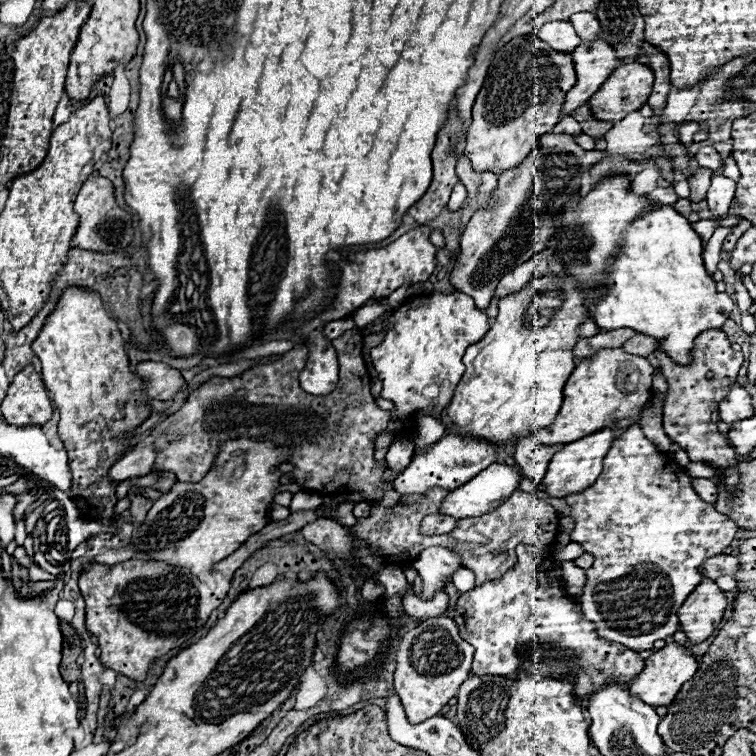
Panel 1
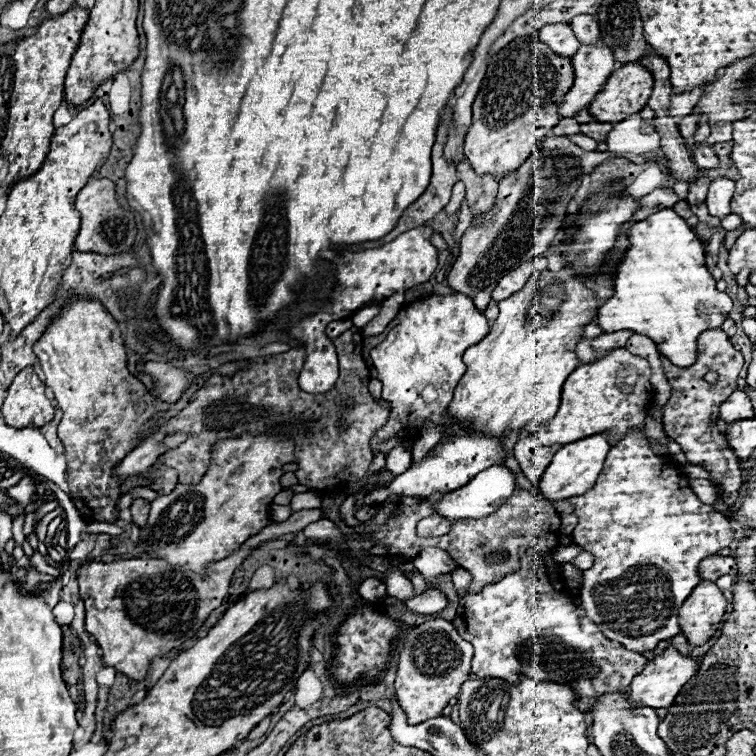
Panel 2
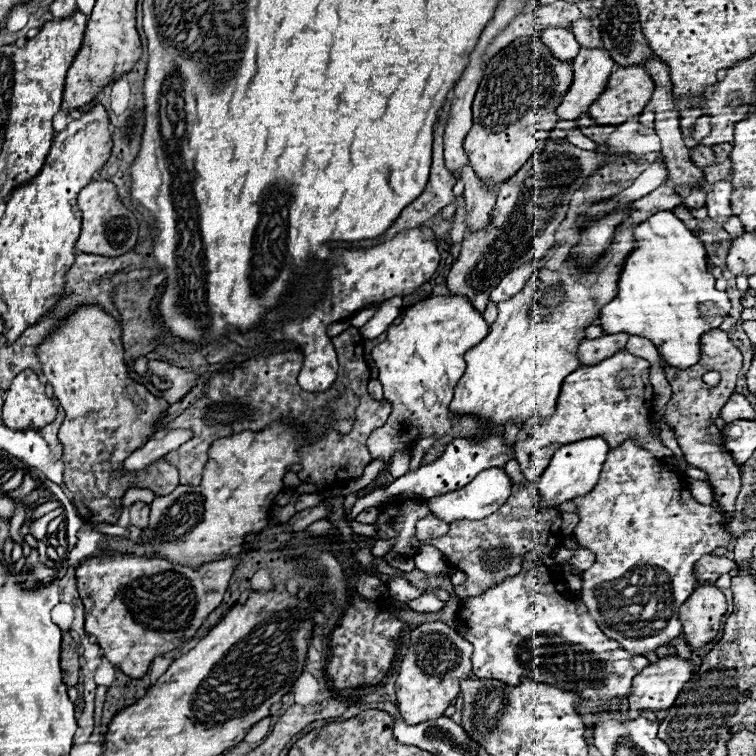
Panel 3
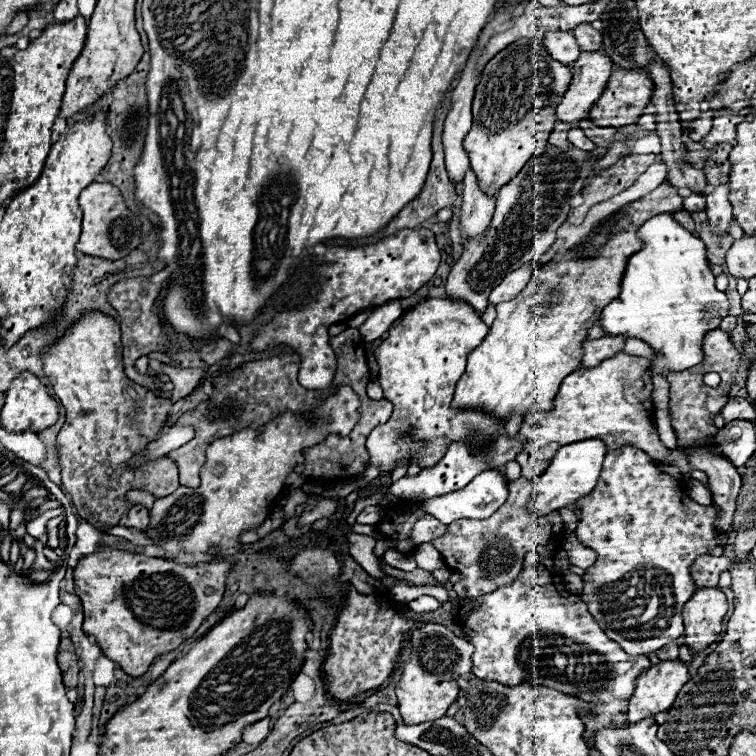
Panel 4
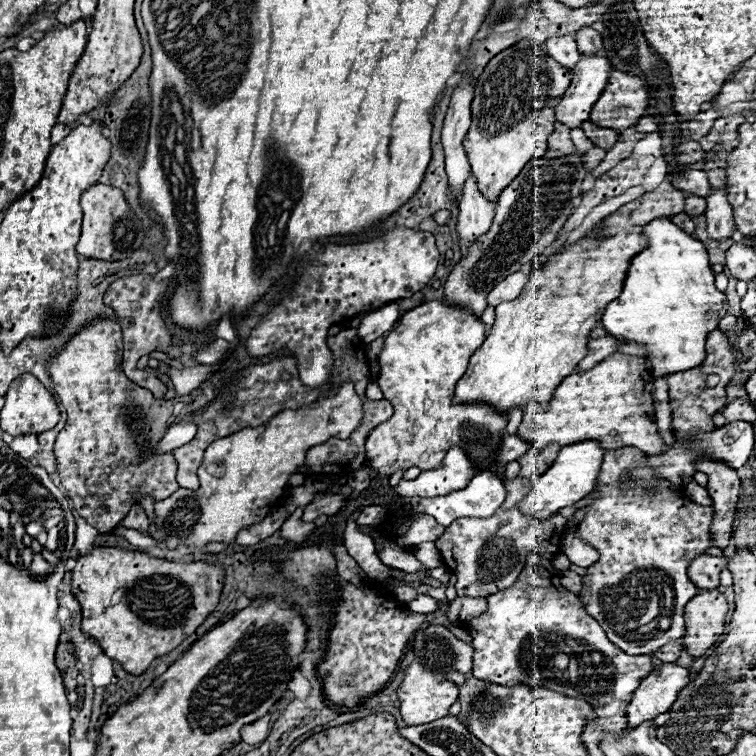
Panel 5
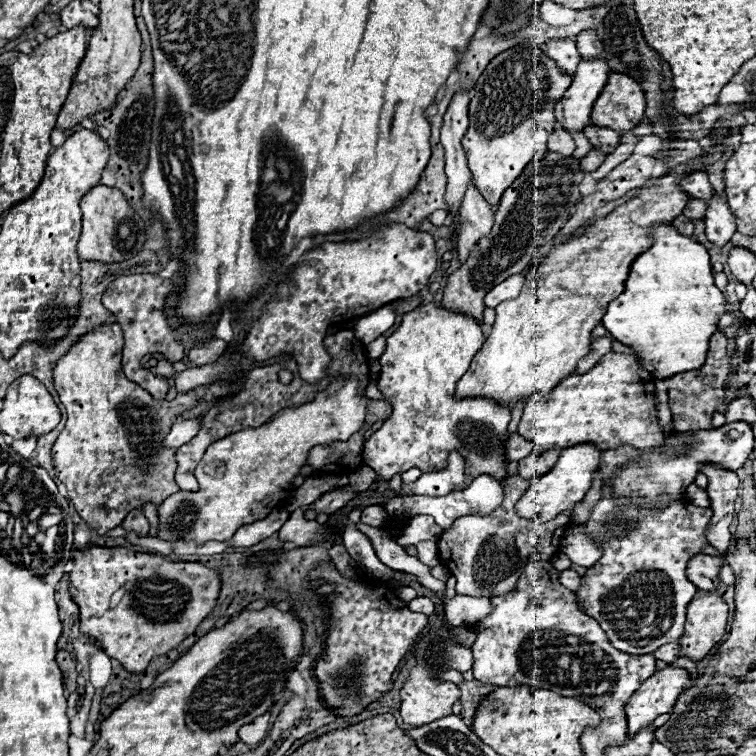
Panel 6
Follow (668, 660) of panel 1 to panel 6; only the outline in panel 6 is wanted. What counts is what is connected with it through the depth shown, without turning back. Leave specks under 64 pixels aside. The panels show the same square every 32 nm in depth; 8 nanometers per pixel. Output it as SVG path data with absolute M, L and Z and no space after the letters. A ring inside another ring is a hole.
M668 664L666 668L656 670L626 704L628 732L634 734L654 722L656 716L672 712L676 698L686 686L690 686L690 682L692 680L684 668L674 668Z

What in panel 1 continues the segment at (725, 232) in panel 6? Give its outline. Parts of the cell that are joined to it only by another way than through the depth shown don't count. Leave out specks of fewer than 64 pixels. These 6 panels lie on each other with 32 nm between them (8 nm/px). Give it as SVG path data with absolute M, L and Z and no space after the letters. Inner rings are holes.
M712 174L712 184L708 188L706 200L708 200L708 206L714 216L724 216L728 212L730 202L734 198L734 190L736 190L734 180L730 180L722 174Z

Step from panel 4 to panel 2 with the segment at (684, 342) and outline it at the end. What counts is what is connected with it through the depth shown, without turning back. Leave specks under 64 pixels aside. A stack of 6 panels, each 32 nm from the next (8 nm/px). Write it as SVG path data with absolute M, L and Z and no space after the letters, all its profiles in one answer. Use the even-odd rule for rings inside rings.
M662 208L662 210L654 212L654 214L650 214L648 218L640 220L640 222L634 222L634 224L628 228L628 242L630 242L630 246L626 248L626 252L624 252L624 256L620 258L620 262L616 262L616 266L614 266L614 278L612 278L612 282L614 282L614 294L598 308L598 312L596 312L596 322L598 322L598 326L600 326L604 332L632 330L632 332L636 332L636 334L646 334L646 336L652 338L656 344L664 342L664 345L668 345L664 347L664 356L666 356L668 360L672 360L672 364L682 366L682 368L684 368L684 366L690 366L690 364L696 360L696 338L698 338L704 330L714 330L714 328L720 328L720 326L724 324L724 320L728 318L728 314L730 314L730 310L732 310L732 300L730 300L730 296L728 296L726 292L718 292L718 290L716 290L716 282L714 282L712 274L706 270L702 240L700 240L700 238L696 236L696 232L686 224L686 220L680 218L672 208Z

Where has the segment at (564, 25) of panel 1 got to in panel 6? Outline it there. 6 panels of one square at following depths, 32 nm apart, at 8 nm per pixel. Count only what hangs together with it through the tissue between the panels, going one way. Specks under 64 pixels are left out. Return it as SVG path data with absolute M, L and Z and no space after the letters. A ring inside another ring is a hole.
M554 38L546 42L546 54L556 60L558 68L562 68L566 74L574 74L576 66L580 62L580 54L576 50L574 38Z

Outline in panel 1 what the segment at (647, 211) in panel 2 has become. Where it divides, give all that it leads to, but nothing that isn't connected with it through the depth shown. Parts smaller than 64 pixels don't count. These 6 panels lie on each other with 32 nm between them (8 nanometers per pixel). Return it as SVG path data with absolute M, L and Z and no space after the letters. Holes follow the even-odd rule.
M672 186L652 190L652 192L650 192L650 198L652 198L654 202L658 202L658 204L674 204L674 202L678 200L676 192L672 192Z

